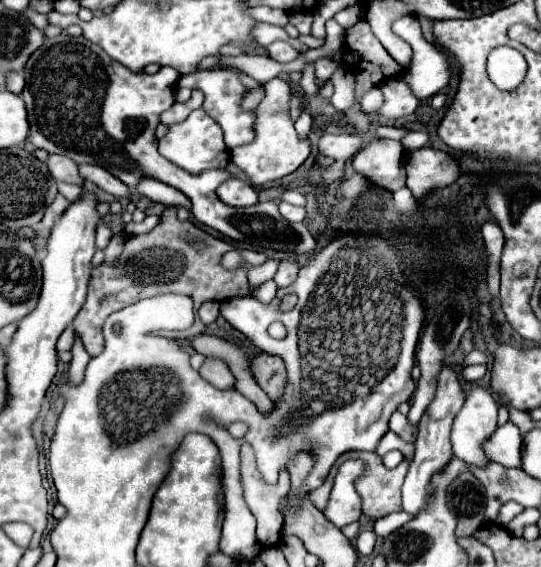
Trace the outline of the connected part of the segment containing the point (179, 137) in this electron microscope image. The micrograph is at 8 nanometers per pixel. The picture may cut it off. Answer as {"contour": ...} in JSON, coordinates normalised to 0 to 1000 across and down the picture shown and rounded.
{"contour":[[[375,190],[357,194],[338,215],[312,219],[309,236],[294,247],[294,272],[353,307],[372,307],[379,300],[397,300],[397,296],[412,300],[423,289],[423,268],[412,250],[412,233],[405,219],[394,215]]]}

